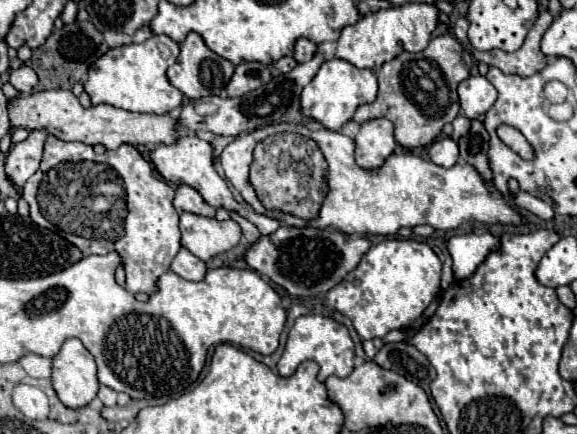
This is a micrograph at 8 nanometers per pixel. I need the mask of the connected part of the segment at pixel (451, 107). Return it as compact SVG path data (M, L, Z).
M443 34L431 38L429 46L421 52L403 52L391 62L385 62L375 70L379 80L379 94L375 102L357 108L353 120L363 124L375 118L387 118L395 124L395 140L403 148L421 148L431 144L439 134L443 124L453 122L459 112L457 86L461 80L469 78L473 58L457 42L455 36Z

